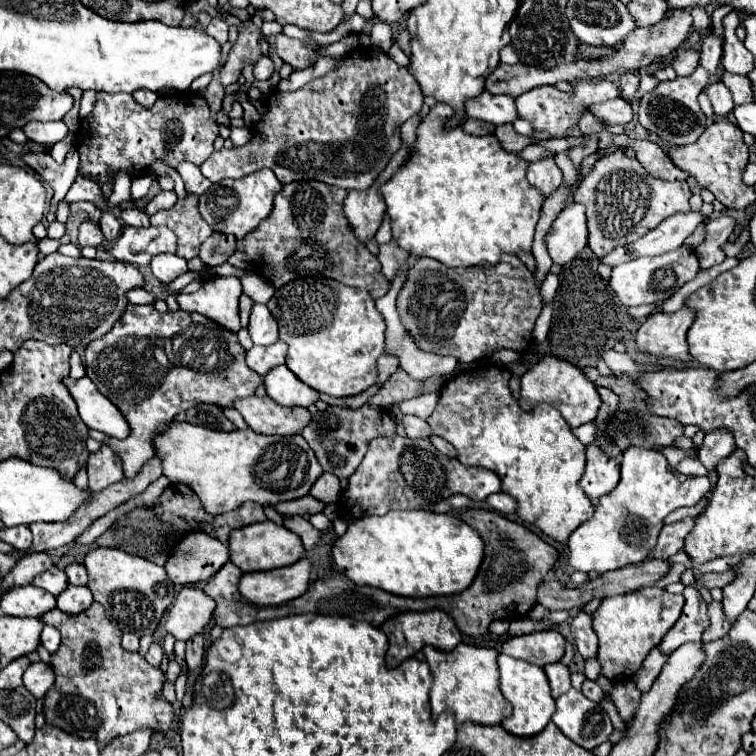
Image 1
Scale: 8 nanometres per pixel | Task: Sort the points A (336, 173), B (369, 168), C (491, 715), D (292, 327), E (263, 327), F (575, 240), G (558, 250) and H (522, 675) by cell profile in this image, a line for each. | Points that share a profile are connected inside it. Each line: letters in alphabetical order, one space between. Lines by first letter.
A B
C
D
E
F G
H

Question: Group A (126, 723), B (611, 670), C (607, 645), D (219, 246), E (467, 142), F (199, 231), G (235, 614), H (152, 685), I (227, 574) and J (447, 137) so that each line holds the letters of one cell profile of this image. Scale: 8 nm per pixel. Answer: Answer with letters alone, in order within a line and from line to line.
A H
B C
D
E J
F
G I

